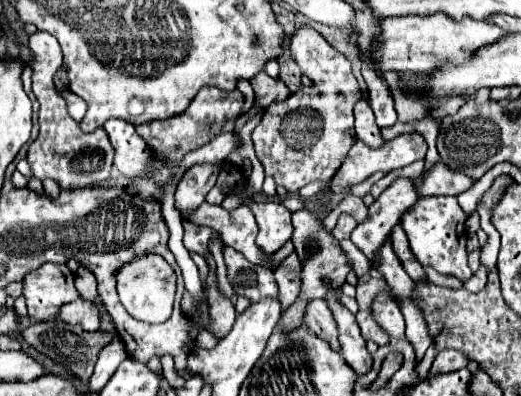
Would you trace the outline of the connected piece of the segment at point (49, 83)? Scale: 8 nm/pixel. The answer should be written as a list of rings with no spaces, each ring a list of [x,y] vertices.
[[[37,30],[35,34],[29,36],[29,48],[33,52],[33,94],[41,104],[41,124],[39,124],[41,130],[37,140],[29,146],[27,152],[31,174],[39,180],[53,178],[61,188],[83,188],[83,186],[105,182],[113,166],[115,150],[103,128],[85,134],[79,128],[79,124],[67,114],[65,100],[57,94],[53,84],[55,70],[59,70],[63,62],[57,38]]]

